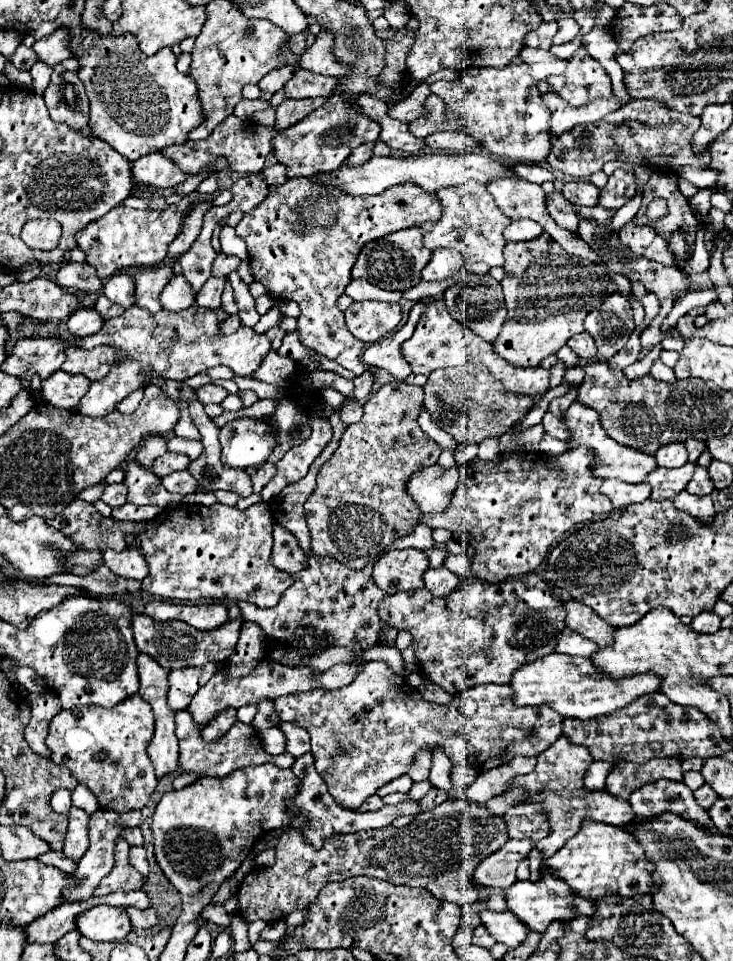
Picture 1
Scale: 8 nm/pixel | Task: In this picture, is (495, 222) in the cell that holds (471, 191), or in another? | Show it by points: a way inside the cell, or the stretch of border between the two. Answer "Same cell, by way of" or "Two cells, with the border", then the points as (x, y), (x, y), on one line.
Same cell, by way of (481, 204)

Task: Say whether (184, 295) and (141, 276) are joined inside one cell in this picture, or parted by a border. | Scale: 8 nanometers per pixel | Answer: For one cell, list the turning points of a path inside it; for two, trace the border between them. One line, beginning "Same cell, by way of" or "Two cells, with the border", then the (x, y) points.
Two cells, with the border (163, 309), (162, 303), (159, 299), (160, 294), (163, 292), (163, 289), (170, 283), (170, 280), (172, 280), (172, 278), (175, 275)

